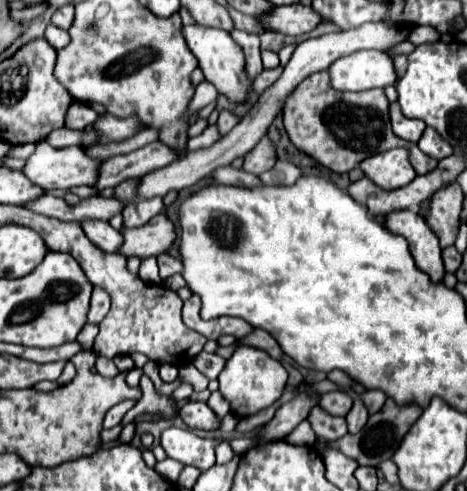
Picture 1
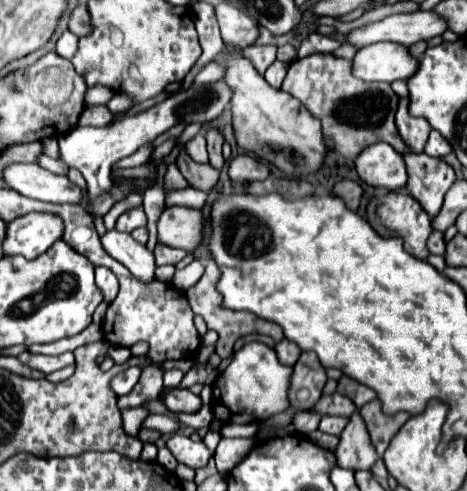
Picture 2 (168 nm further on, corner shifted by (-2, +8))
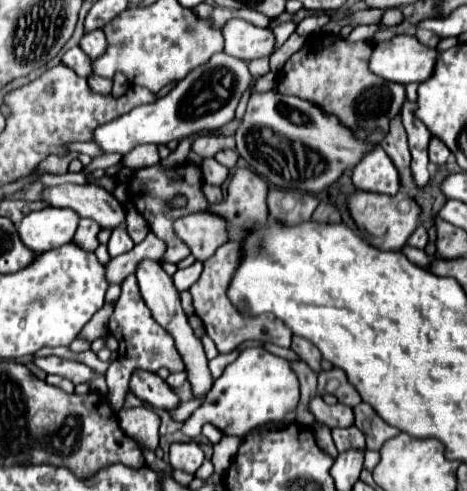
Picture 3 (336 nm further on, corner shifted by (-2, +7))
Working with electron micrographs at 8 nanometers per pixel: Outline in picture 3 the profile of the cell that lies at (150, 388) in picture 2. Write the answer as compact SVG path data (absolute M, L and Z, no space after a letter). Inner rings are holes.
M131 275L121 283L121 297L115 303L115 311L109 319L109 333L119 341L119 357L113 365L109 365L105 377L107 377L107 385L109 385L109 405L111 409L115 409L115 413L121 411L123 407L123 399L125 399L125 391L129 389L129 377L133 375L133 371L137 369L145 369L145 371L157 371L161 367L167 367L171 373L179 373L183 371L183 361L179 359L179 353L175 349L175 343L171 339L169 333L163 331L163 327L151 317L151 311L147 309L139 287L137 287L137 277Z

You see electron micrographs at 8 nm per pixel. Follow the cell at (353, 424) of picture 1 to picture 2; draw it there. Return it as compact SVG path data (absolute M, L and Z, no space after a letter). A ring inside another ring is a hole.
M359 410L353 412L353 416L349 418L349 424L345 426L341 434L341 442L335 450L335 458L339 466L351 470L369 470L379 460L379 454L375 452L369 440Z

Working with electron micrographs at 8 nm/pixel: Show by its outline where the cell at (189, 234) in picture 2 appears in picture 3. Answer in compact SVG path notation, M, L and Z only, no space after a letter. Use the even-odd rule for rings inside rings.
M209 211L177 219L175 233L181 241L189 245L197 261L209 259L215 253L215 249L219 249L219 245L225 245L229 239L225 219Z

